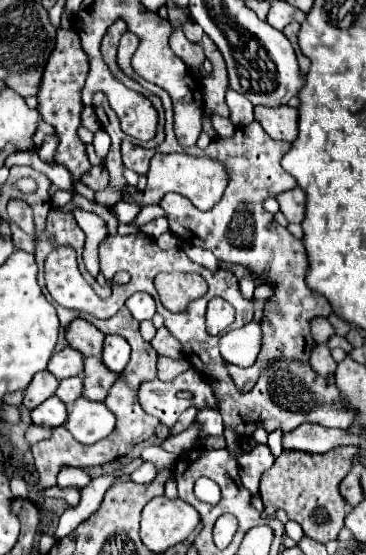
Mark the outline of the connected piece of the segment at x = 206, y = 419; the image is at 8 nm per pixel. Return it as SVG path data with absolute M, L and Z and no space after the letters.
M201 409L195 417L195 421L201 423L201 435L197 439L197 445L205 435L223 435L223 419L219 411L213 409Z

